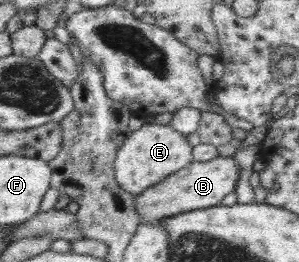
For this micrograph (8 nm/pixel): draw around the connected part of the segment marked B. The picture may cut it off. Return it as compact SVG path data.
M218 156L206 162L194 161L185 169L167 177L155 187L146 189L140 196L136 196L138 212L143 217L144 223L156 223L184 212L218 206L225 195L234 192L239 173L240 167L233 156Z

